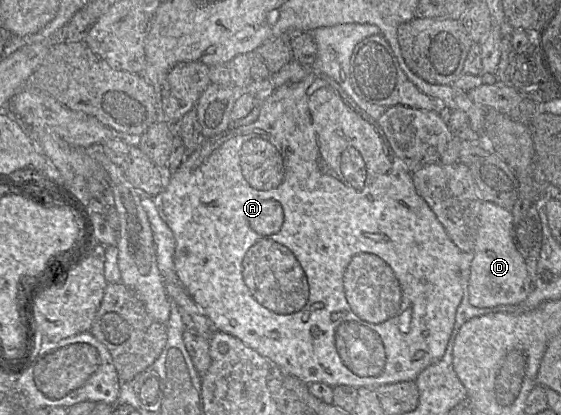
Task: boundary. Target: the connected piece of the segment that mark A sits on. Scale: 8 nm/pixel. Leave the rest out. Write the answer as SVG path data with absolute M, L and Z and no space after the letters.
M312 70L302 81L276 88L275 91L262 102L257 119L248 125L229 128L225 132L211 138L204 138L180 167L167 176L167 183L156 199L160 215L166 222L175 238L174 271L193 301L204 311L217 331L221 331L240 339L245 345L269 359L274 365L288 375L292 375L306 384L322 382L331 387L348 385L355 388L365 387L375 389L383 384L401 381L415 381L421 371L429 365L437 363L444 355L449 338L454 328L457 308L463 297L460 283L460 249L448 236L443 225L426 203L417 193L412 180L412 173L393 152L378 121L363 111L333 79L325 74Z

